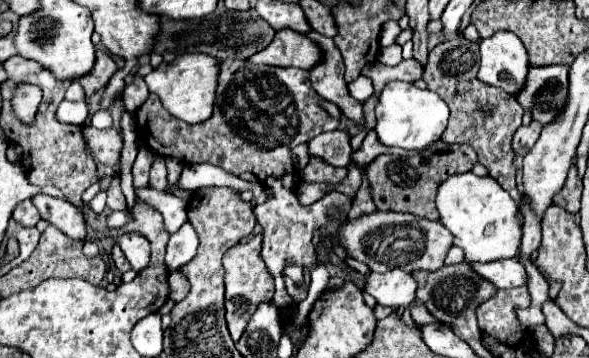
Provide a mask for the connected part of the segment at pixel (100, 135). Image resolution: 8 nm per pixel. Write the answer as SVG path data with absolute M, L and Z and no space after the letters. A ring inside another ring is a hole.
M82 124L78 128L80 128L80 134L82 134L86 146L90 148L92 156L98 162L112 166L116 172L120 172L118 160L120 160L120 150L122 150L122 138L120 138L118 130L116 128L98 130L90 124Z

